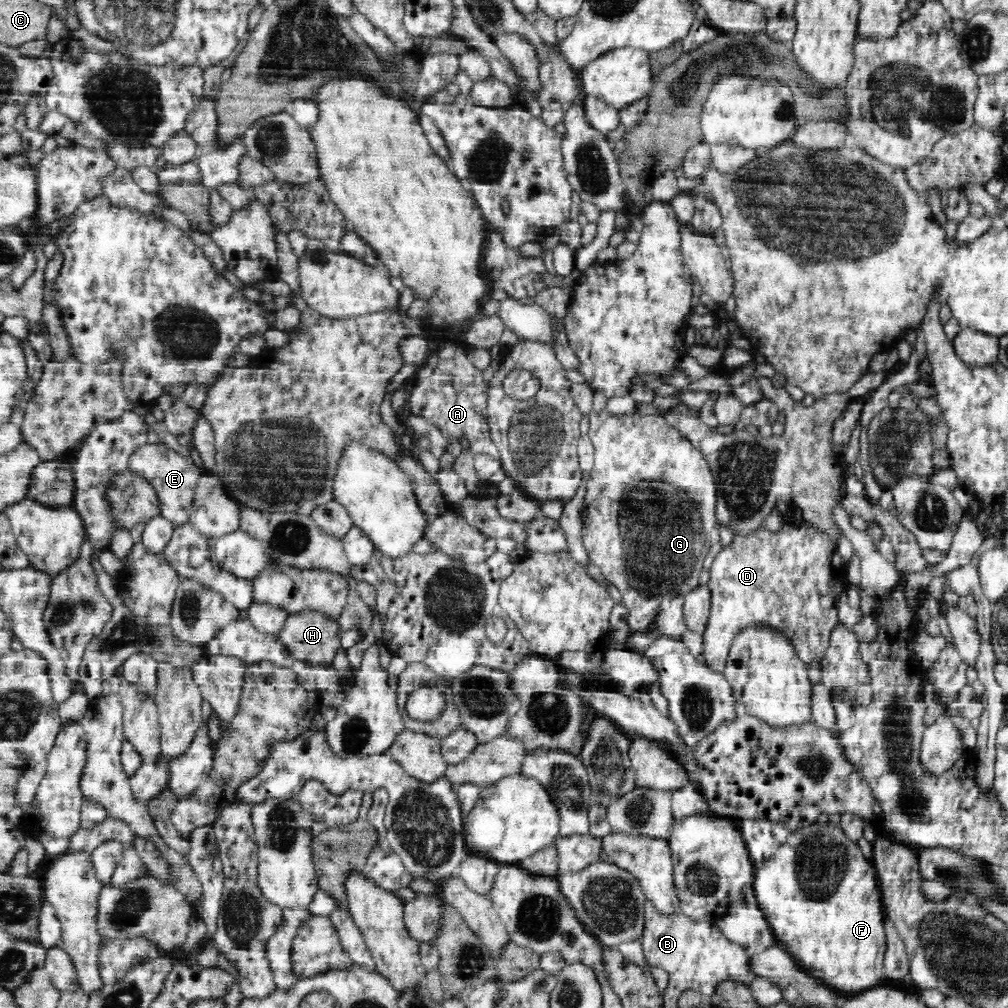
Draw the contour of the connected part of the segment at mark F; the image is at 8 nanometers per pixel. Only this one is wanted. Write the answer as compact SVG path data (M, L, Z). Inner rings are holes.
M814 822L808 827L804 827L792 831L786 842L781 844L772 858L769 858L760 864L760 868L756 870L756 878L754 878L754 894L758 898L758 905L760 906L770 929L772 930L776 944L786 950L789 955L798 963L800 968L809 974L812 978L818 980L826 987L844 992L858 992L858 990L868 991L868 988L876 986L880 982L880 978L884 977L884 960L886 952L886 938L884 938L883 928L883 904L881 903L881 894L876 880L876 873L871 862L866 861L855 841L850 840L840 827L834 827L830 822L823 825L818 825Z

